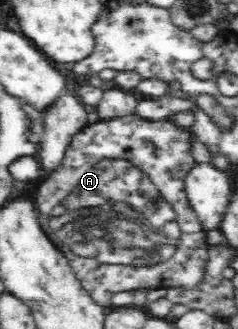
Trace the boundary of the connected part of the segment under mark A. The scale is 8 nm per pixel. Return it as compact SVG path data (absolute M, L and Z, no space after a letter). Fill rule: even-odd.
M122 116L111 122L100 120L73 133L60 165L39 184L33 203L40 227L55 239L77 280L97 304L109 306L113 294L123 290L143 286L189 288L203 280L208 249L206 231L184 191L186 172L196 162L189 150L191 138L187 129L171 122L149 122L139 116Z

